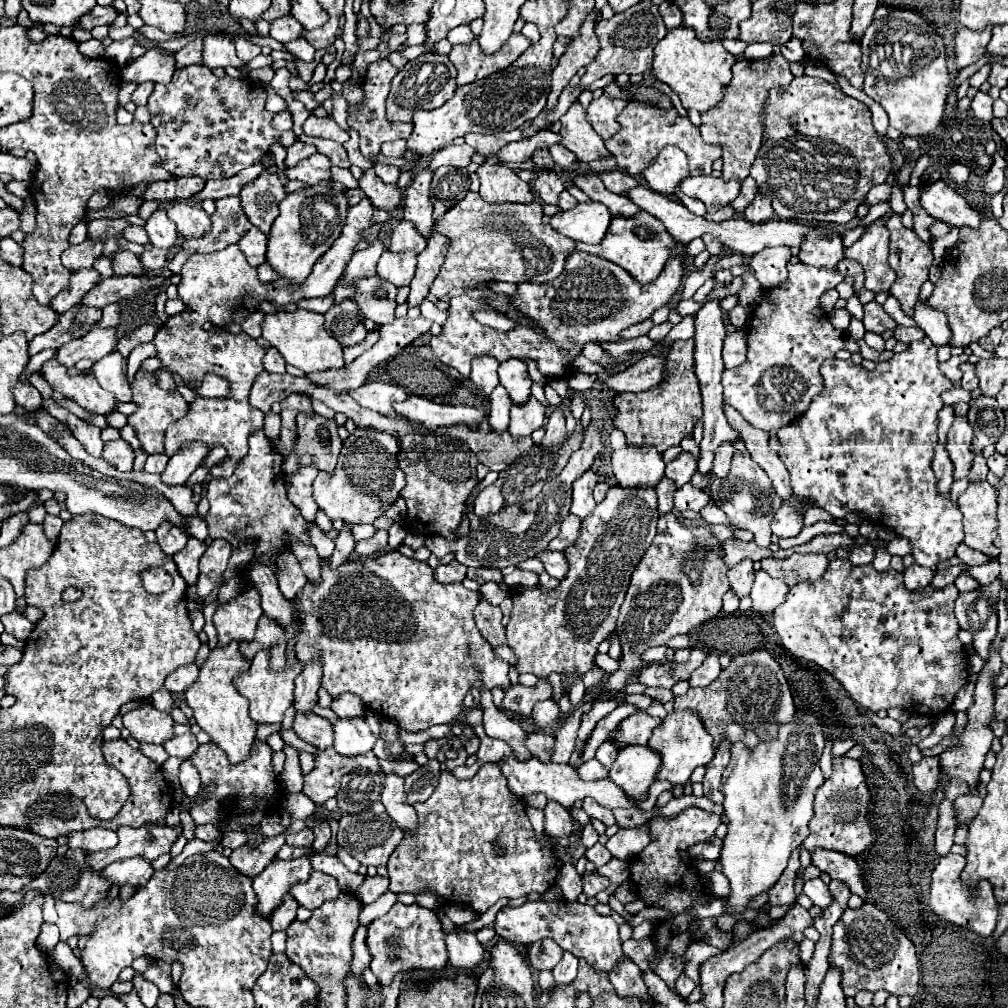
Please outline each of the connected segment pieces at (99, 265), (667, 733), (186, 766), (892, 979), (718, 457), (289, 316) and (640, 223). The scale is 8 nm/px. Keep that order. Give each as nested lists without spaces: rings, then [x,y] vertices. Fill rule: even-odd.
[[[118,248],[116,252],[112,252],[112,254],[108,254],[108,256],[106,256],[106,254],[102,254],[102,256],[94,262],[94,268],[100,272],[102,280],[110,276],[110,272],[112,272],[112,260],[114,260],[114,256],[116,256],[118,252],[122,252],[122,250],[124,250],[124,248]]]
[[[688,710],[668,714],[662,720],[662,724],[652,730],[652,738],[648,740],[648,746],[662,756],[662,768],[656,774],[656,780],[668,780],[674,786],[686,784],[690,774],[698,766],[706,766],[716,754],[714,738],[708,734],[704,722],[700,720],[700,716],[696,716],[694,712],[688,712]]]
[[[190,758],[180,764],[180,786],[182,786],[184,794],[186,794],[190,800],[192,800],[192,798],[196,796],[196,792],[200,790],[200,774],[198,774],[198,770],[194,768],[194,764],[192,764]]]
[[[872,904],[844,911],[834,926],[830,960],[842,970],[842,990],[846,996],[854,996],[862,990],[886,990],[892,996],[914,996],[918,992],[920,964],[914,944],[882,910]],[[880,960],[884,960],[884,964]]]
[[[722,444],[720,448],[716,448],[714,452],[714,468],[712,468],[712,474],[718,476],[718,478],[724,478],[730,470],[730,460],[732,460],[732,454],[734,454],[734,448],[732,444]]]
[[[278,310],[274,314],[264,314],[262,322],[262,336],[278,348],[278,352],[284,356],[286,364],[292,364],[300,368],[302,372],[320,372],[320,370],[330,370],[330,368],[344,368],[342,360],[342,346],[338,340],[334,340],[326,330],[324,330],[324,316],[310,312],[310,310],[292,310],[284,312]]]
[[[638,212],[630,218],[614,216],[610,226],[608,226],[608,232],[600,244],[578,242],[575,249],[600,256],[604,260],[610,260],[610,262],[622,266],[626,272],[630,272],[638,282],[650,284],[662,272],[666,260],[670,258],[674,244],[676,242],[672,240],[672,236],[668,236],[668,232],[664,232],[664,224],[660,224],[660,220],[656,220],[648,212]]]

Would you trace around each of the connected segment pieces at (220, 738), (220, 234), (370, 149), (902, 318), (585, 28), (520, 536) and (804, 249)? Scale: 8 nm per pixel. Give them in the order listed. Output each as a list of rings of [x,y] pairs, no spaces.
[[[232,640],[228,646],[212,648],[210,656],[200,666],[198,678],[184,692],[184,698],[194,712],[198,726],[210,736],[212,742],[216,742],[216,746],[226,752],[230,764],[244,762],[256,740],[256,722],[248,714],[248,700],[244,700],[244,696],[232,686],[232,678],[246,672],[248,668],[250,660],[242,656],[242,652],[238,650],[238,642]]]
[[[228,196],[216,200],[216,212],[210,216],[212,228],[204,238],[184,238],[182,250],[188,254],[210,254],[224,250],[228,244],[238,244],[238,240],[252,228],[238,196]]]
[[[380,58],[378,62],[370,64],[364,78],[362,78],[362,90],[364,90],[364,106],[356,112],[348,114],[348,126],[354,128],[360,134],[360,150],[366,158],[370,158],[372,154],[380,152],[382,142],[388,140],[396,140],[396,138],[408,138],[412,134],[412,122],[390,122],[386,118],[386,96],[390,92],[390,82],[392,78],[398,74],[398,68],[388,60],[388,58]]]
[[[889,296],[887,298],[885,303],[883,304],[883,308],[896,322],[897,325],[902,325],[905,327],[916,326],[916,322],[914,321],[914,319],[912,317],[906,316],[906,314],[902,312],[900,303],[893,296]]]
[[[596,10],[586,16],[586,20],[584,20],[582,26],[580,26],[580,34],[568,42],[566,52],[560,56],[560,62],[558,62],[558,66],[556,66],[554,72],[552,72],[552,92],[550,92],[548,104],[546,104],[548,110],[556,108],[558,96],[560,96],[560,92],[568,86],[570,78],[572,78],[582,66],[588,66],[588,64],[594,60],[596,52],[600,50],[600,48],[598,48],[600,42],[596,40],[596,34],[594,34],[596,16],[598,16]]]
[[[592,422],[586,428],[588,436],[584,436],[582,448],[576,450],[576,454],[570,456],[568,466],[562,470],[562,474],[554,480],[550,480],[540,494],[534,500],[528,500],[524,504],[512,504],[512,506],[502,506],[500,512],[488,514],[486,518],[476,518],[470,516],[470,532],[454,542],[454,540],[444,540],[442,536],[426,536],[424,546],[436,556],[443,558],[448,552],[454,552],[458,562],[464,566],[472,568],[506,568],[506,566],[516,566],[520,560],[532,558],[536,552],[542,552],[548,548],[548,542],[558,536],[560,530],[560,520],[568,516],[570,510],[570,486],[574,480],[578,480],[594,462],[596,454],[604,448],[602,444],[602,434]]]
[[[810,230],[800,244],[800,262],[808,266],[826,266],[836,268],[836,264],[844,258],[844,246],[840,236],[824,236],[824,230]]]

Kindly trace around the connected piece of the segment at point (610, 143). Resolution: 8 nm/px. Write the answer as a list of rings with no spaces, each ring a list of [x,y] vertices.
[[[630,100],[628,106],[618,116],[618,124],[620,124],[620,130],[604,142],[606,142],[608,152],[616,158],[618,170],[628,172],[630,176],[640,176],[644,172],[644,168],[648,168],[656,160],[660,150],[668,144],[678,146],[688,156],[691,176],[708,176],[712,174],[712,162],[720,158],[720,146],[706,144],[700,136],[700,130],[686,116],[680,116],[676,112],[676,108],[662,110],[662,108],[656,108],[650,102]]]

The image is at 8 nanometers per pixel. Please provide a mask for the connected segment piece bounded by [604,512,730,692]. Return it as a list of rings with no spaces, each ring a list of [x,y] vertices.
[[[672,512],[660,516],[658,534],[632,572],[626,600],[618,616],[616,634],[622,644],[624,664],[620,664],[618,672],[606,676],[604,692],[618,692],[626,686],[636,670],[644,666],[638,658],[644,650],[660,646],[676,634],[692,636],[702,622],[714,620],[722,612],[722,596],[730,588],[726,572],[724,552],[716,536],[712,536],[710,526],[684,528]]]

